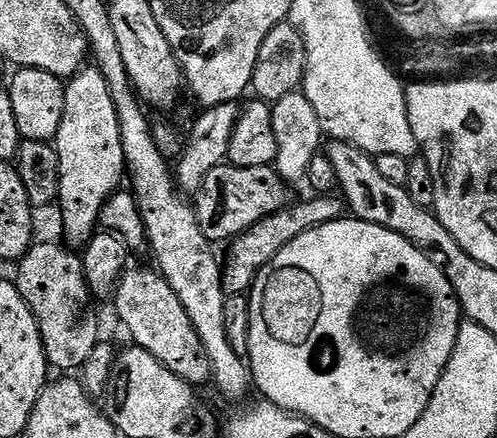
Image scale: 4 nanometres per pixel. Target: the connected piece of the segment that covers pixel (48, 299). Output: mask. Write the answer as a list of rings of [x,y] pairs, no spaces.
[[[36,241],[18,259],[17,285],[39,325],[48,367],[78,371],[101,341],[99,318],[91,307],[93,295],[87,287],[82,257],[60,243]]]

